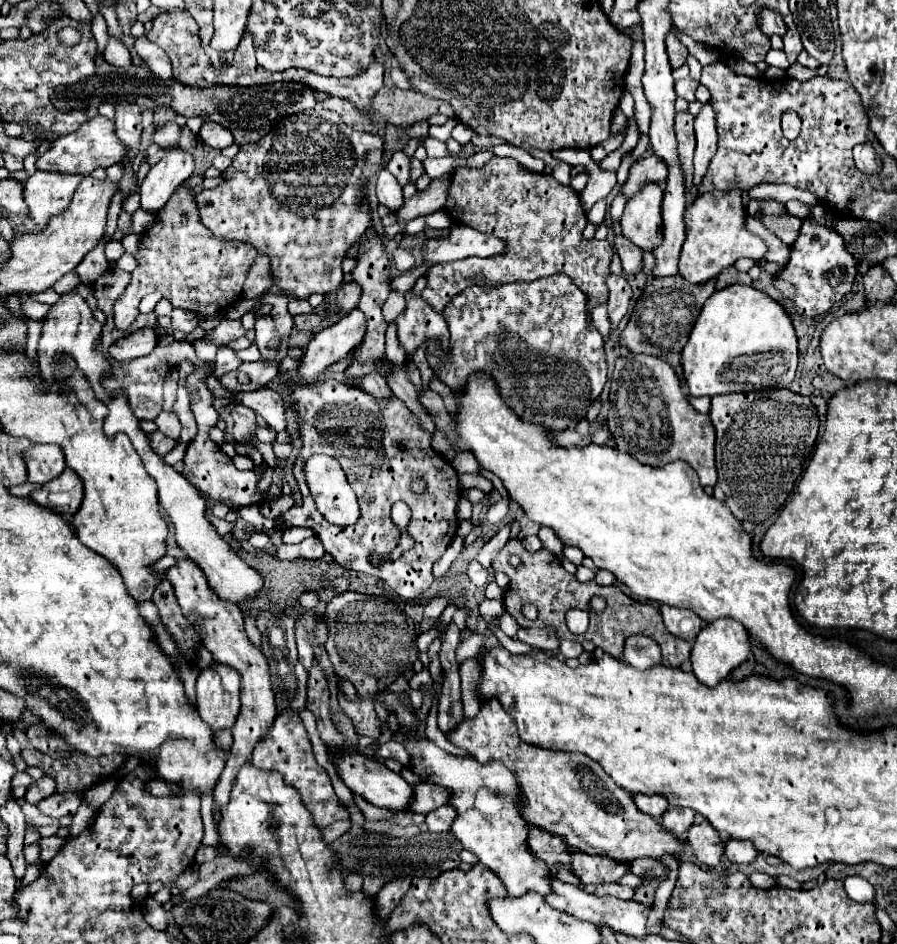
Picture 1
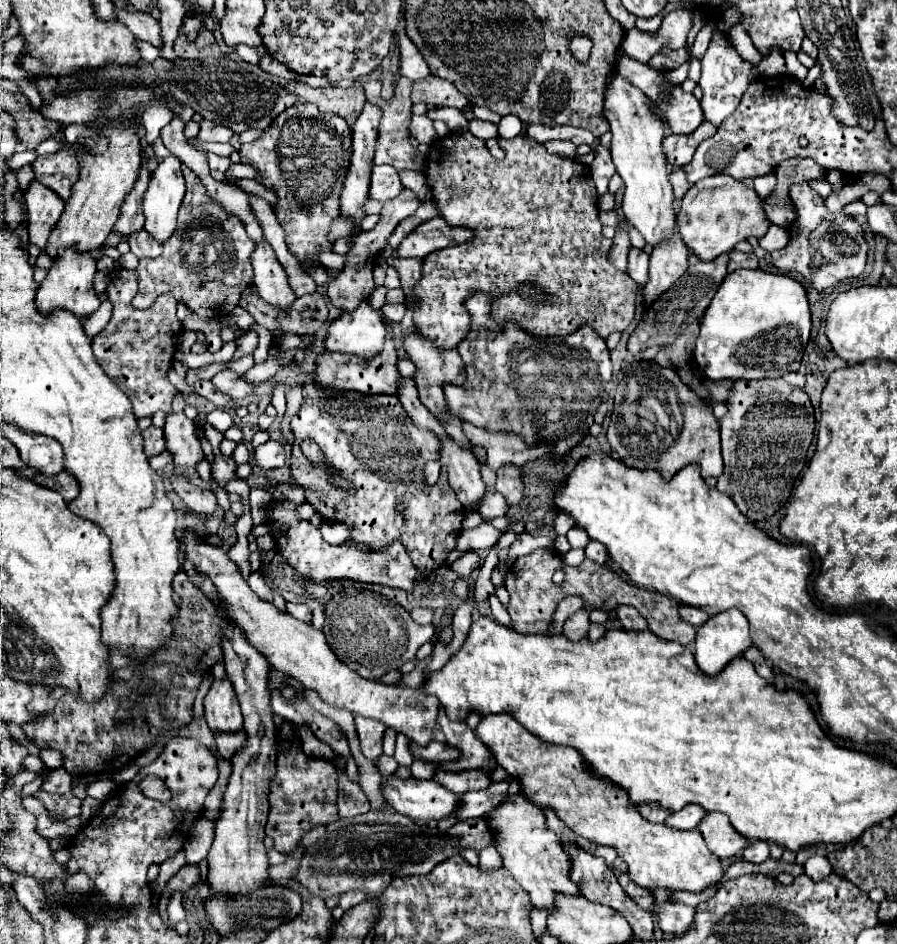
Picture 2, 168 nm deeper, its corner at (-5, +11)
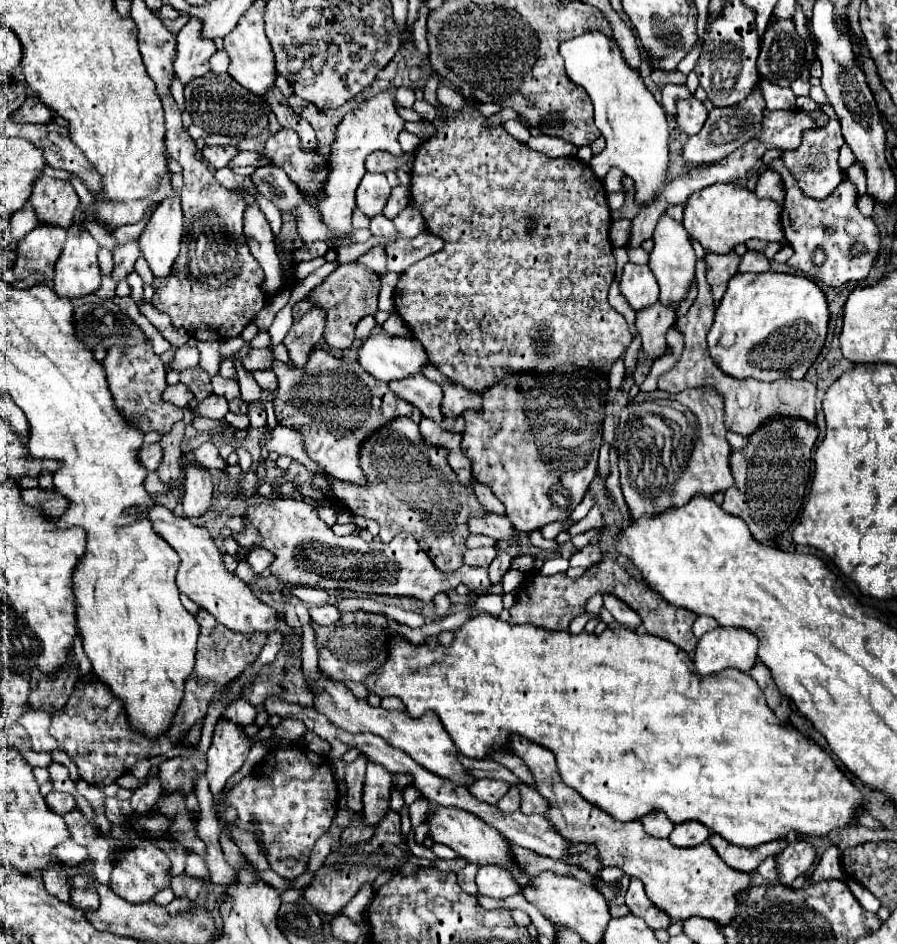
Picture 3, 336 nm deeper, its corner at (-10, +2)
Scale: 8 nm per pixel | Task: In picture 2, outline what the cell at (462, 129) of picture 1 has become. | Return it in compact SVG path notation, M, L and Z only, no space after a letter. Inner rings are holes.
M428 108L428 110L426 110L426 116L432 118L432 120L442 120L442 122L446 122L452 132L464 132L464 130L468 130L468 120L466 120L464 114L462 114L460 110L456 110L456 108L438 108L438 110Z

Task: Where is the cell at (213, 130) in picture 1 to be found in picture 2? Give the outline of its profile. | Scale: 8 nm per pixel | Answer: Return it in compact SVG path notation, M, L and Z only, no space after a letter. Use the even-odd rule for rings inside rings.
M202 120L200 122L200 134L198 138L202 142L230 142L230 138L234 136L234 132L222 124L214 124L210 120Z

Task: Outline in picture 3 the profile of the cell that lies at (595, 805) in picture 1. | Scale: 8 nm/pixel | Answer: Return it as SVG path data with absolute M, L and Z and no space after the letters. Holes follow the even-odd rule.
M511 733L509 737L509 749L525 761L525 765L529 767L535 779L537 791L553 807L551 813L553 811L555 813L549 815L553 817L551 823L557 825L557 829L573 843L579 841L593 843L599 849L601 863L605 867L617 865L627 875L639 879L645 885L645 891L651 897L651 901L667 915L671 915L673 919L687 919L699 915L699 917L715 919L721 925L729 923L735 917L737 913L735 895L749 887L749 875L727 867L721 861L721 857L715 853L715 849L709 847L709 843L701 843L695 847L675 847L669 843L669 839L655 839L647 835L639 821L631 821L631 823L615 821L611 815L587 803L579 793L575 793L571 787L567 787L561 781L555 755L549 749L531 743L529 739L515 733Z

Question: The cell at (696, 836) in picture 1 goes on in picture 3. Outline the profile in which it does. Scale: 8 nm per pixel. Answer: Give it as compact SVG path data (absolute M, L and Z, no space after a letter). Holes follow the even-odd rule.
M711 835L709 845L717 851L717 855L733 869L737 871L755 871L755 867L769 855L777 855L787 847L785 839L779 839L779 843L765 843L763 847L753 847L753 849L743 849L735 847L733 843L727 843L721 835Z

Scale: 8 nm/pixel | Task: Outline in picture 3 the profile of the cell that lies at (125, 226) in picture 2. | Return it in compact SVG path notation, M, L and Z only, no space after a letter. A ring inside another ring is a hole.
M129 239L125 243L119 243L115 249L113 249L113 259L115 259L115 269L113 269L113 277L115 281L119 279L125 279L127 273L133 271L133 265L137 261L137 257L141 255L141 249L139 249L139 239Z

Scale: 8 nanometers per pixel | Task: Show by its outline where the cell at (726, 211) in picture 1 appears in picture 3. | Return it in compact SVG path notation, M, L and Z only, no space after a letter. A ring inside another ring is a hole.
M715 183L703 191L693 193L685 203L683 227L689 237L701 243L707 253L727 255L737 245L749 239L761 241L783 241L783 227L779 223L781 207L771 199L759 199L753 191L733 185L733 183Z

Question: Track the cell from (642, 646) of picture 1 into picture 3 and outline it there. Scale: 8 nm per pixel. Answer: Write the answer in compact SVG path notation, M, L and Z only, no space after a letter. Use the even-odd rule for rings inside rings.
M605 595L605 607L615 617L615 621L621 623L623 627L637 629L641 625L641 617L637 613L633 613L627 605L623 605L623 601L617 601L611 595Z

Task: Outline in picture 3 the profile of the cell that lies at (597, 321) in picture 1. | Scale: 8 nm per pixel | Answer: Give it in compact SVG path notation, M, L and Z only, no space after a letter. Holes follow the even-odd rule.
M619 358L616 362L614 362L610 375L609 375L609 385L613 387L613 389L619 389L622 386L622 383L626 376L626 368L624 365L623 358Z

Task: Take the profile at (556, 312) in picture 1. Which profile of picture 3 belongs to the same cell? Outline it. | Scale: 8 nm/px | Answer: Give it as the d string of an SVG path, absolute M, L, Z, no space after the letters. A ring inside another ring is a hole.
M577 367L575 371L571 373L559 373L559 371L553 371L553 373L541 373L541 375L533 375L529 371L521 371L521 373L513 373L513 375L505 375L499 383L493 383L489 385L485 391L483 391L483 407L479 411L463 411L463 419L465 419L465 431L463 431L463 441L461 441L461 449L463 453L473 461L473 475L477 477L479 483L485 483L491 487L493 495L505 505L507 509L507 517L509 521L529 533L533 529L541 529L543 525L551 523L551 521L561 521L565 517L571 515L571 511L581 503L581 499L585 497L587 493L587 487L589 483L593 481L595 477L595 471L597 471L597 455L599 455L599 447L601 447L601 419L605 417L605 395L603 391L609 391L609 383L607 383L607 377L601 375L599 371L595 369L587 369L587 367Z

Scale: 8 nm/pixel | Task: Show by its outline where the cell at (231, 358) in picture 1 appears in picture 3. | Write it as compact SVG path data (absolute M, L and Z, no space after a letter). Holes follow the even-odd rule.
M177 383L177 385L169 385L163 393L163 399L179 405L179 407L187 407L187 403L193 399L193 391L185 385L185 383Z

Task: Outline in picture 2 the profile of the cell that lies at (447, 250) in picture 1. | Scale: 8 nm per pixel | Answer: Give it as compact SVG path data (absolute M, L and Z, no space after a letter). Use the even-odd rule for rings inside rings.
M440 216L422 222L416 230L412 230L400 244L398 244L398 258L424 258L426 254L462 244L470 240L474 234L464 228L450 228Z

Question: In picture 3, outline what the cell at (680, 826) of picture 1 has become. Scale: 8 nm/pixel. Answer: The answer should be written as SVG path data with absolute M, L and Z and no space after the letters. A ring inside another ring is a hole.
M679 823L671 831L669 841L679 847L693 847L693 845L707 841L709 835L711 835L711 831L707 831L707 827L703 827L703 823Z

